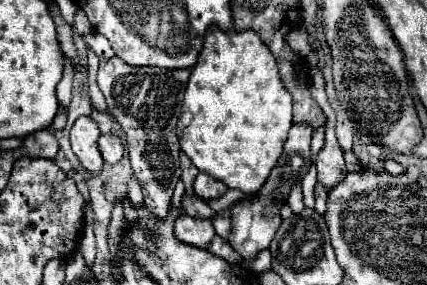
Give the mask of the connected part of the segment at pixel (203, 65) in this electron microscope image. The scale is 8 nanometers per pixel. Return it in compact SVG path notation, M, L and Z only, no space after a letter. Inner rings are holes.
M210 26L204 36L202 54L192 68L184 92L184 106L176 127L180 148L184 150L184 154L194 162L200 172L222 180L228 188L238 188L246 196L252 196L262 188L266 176L278 162L290 126L292 98L282 86L274 56L258 38L258 34L254 34L254 30L224 32L218 26Z

